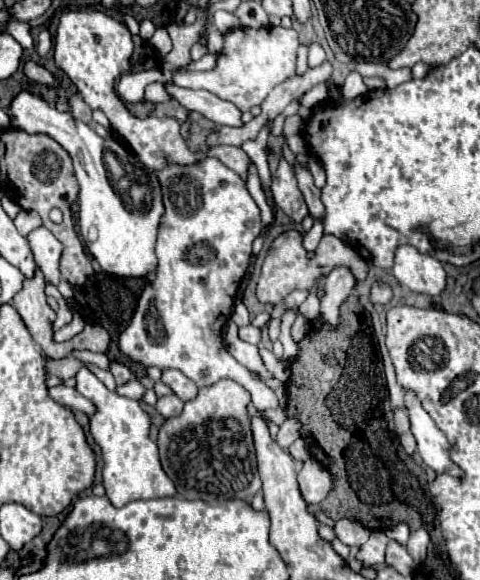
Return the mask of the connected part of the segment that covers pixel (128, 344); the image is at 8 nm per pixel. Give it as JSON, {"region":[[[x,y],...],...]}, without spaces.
{"region":[[[213,157],[189,167],[165,167],[157,171],[157,177],[165,203],[155,249],[159,259],[157,277],[143,289],[135,315],[119,337],[119,349],[145,367],[179,369],[199,387],[231,377],[251,393],[255,409],[279,407],[275,391],[253,379],[227,353],[223,343],[223,327],[249,267],[251,243],[263,229],[259,207],[251,199],[245,181]]]}

